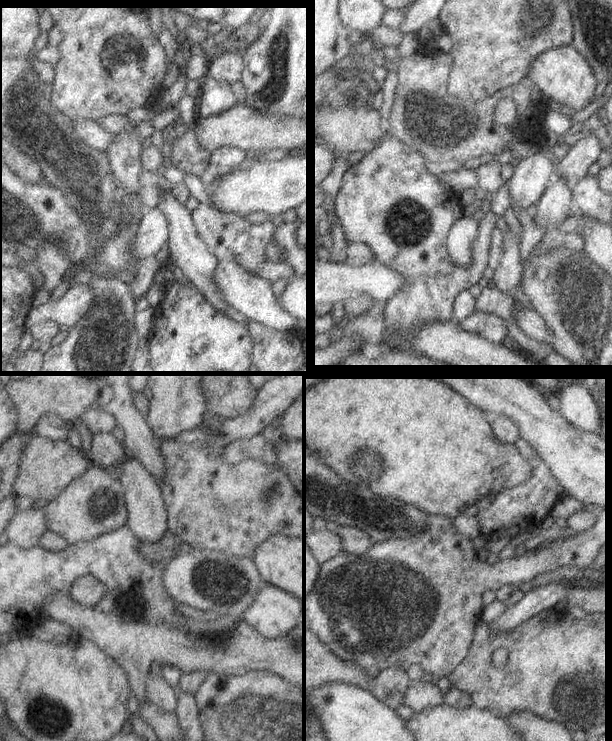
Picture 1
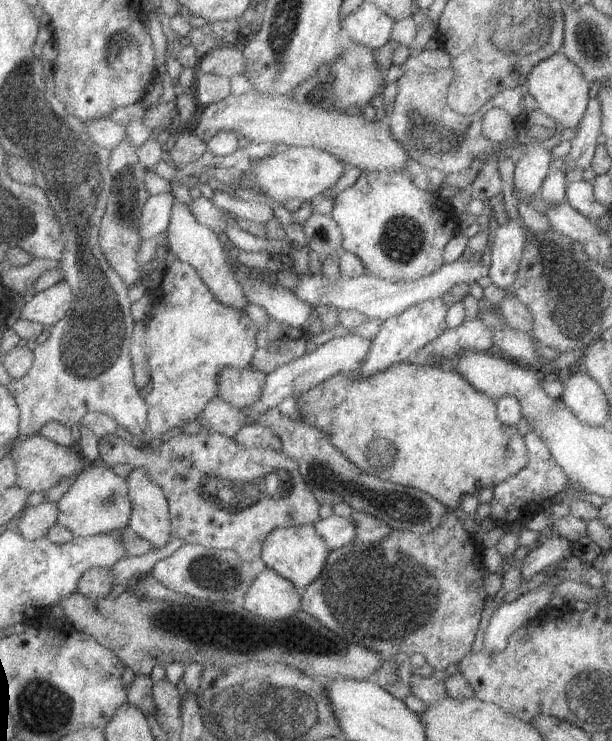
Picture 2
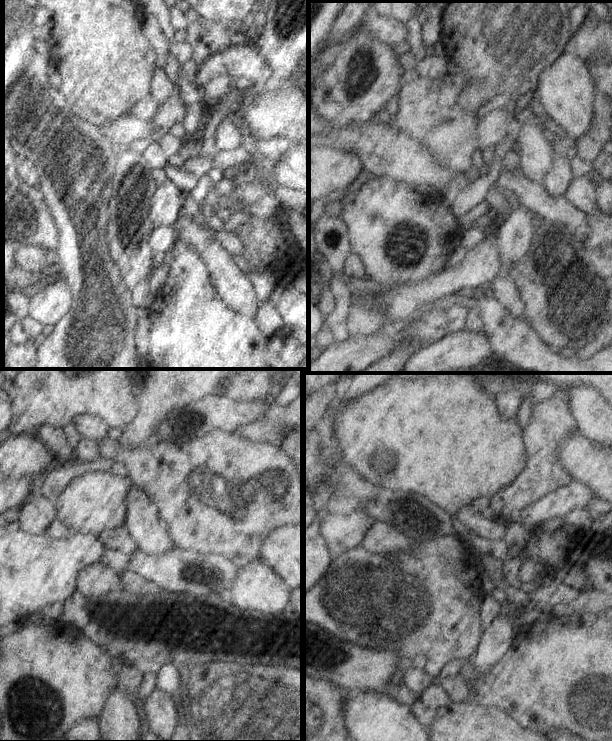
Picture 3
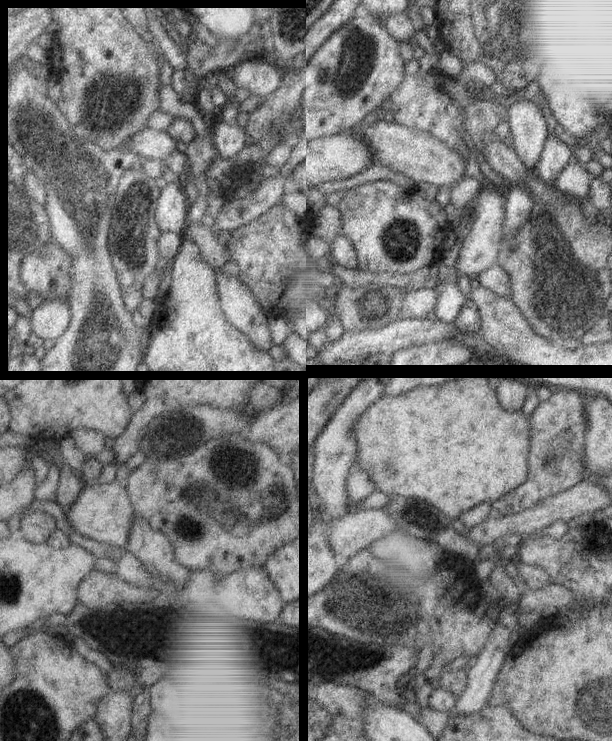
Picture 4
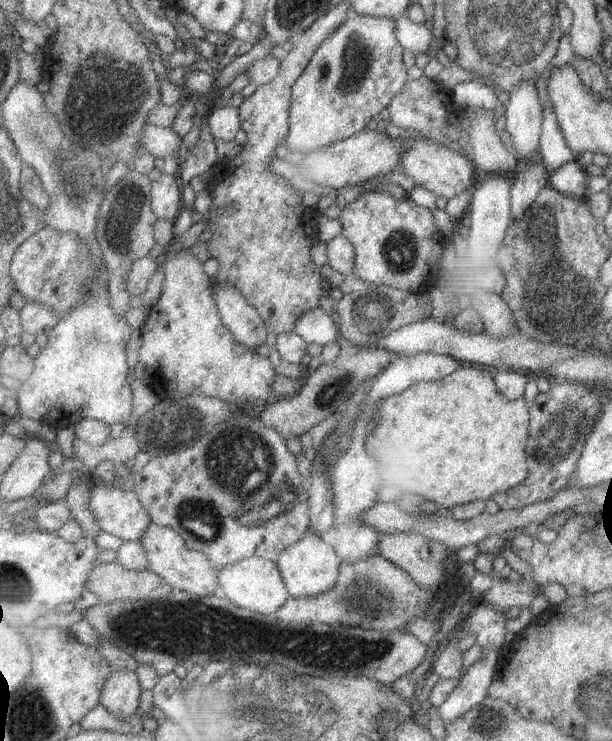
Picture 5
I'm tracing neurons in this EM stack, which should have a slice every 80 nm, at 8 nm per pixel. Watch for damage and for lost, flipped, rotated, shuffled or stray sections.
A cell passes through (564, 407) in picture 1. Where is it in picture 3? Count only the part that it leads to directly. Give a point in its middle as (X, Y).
(596, 421)

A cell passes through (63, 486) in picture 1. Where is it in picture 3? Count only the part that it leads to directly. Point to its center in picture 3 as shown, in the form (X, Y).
(21, 456)

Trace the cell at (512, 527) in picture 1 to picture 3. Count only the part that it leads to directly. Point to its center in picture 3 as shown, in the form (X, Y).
(550, 421)

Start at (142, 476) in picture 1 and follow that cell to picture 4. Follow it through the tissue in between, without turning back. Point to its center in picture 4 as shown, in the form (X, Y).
(155, 549)

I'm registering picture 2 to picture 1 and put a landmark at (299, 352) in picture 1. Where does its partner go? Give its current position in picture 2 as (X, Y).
(300, 342)

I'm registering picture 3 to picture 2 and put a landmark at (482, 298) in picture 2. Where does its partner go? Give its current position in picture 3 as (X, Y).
(487, 301)

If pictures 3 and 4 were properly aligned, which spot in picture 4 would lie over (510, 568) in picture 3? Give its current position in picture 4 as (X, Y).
(513, 571)

